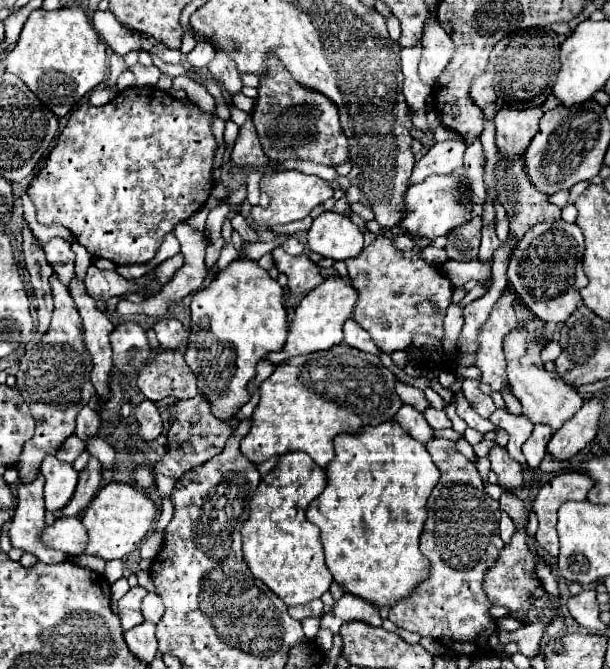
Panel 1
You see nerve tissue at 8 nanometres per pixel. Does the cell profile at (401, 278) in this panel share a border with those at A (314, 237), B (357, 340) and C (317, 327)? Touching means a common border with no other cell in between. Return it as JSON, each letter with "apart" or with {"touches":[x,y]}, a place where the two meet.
{"A":{"touches":[355,255]},"B":{"touches":[367,332]},"C":{"touches":[356,298]}}

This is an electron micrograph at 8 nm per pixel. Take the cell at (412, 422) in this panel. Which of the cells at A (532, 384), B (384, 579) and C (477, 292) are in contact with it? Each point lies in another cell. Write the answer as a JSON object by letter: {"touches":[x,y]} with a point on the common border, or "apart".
{"A":"apart","B":{"touches":[408,433]},"C":"apart"}

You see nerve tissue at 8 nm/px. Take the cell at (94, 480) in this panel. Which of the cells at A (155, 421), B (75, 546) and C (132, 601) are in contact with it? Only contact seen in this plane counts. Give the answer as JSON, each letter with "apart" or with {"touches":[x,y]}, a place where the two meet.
{"A":"apart","B":{"touches":[67,515]},"C":"apart"}

